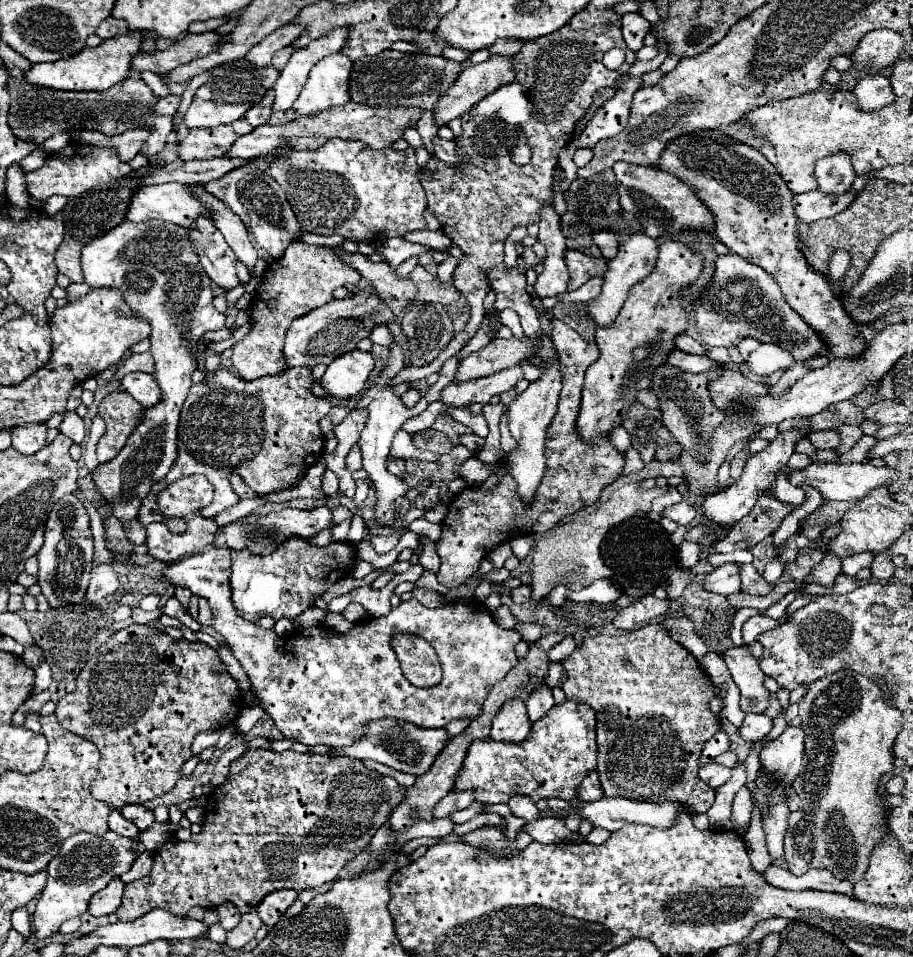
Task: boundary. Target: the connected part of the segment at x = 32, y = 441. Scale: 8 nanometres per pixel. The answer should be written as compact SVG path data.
M21 425L11 431L13 447L23 455L33 455L45 447L47 427L43 425Z

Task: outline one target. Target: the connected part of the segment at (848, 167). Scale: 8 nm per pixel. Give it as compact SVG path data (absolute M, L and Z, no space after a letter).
M835 153L831 157L817 161L815 177L819 183L819 191L841 195L851 189L855 171L853 171L853 165L847 153Z

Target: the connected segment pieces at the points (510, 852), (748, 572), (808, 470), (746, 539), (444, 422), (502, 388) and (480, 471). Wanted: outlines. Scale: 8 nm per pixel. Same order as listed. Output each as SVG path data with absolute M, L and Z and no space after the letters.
M483 825L471 833L463 835L463 843L477 847L477 849L487 849L491 851L491 855L495 855L497 859L501 857L515 857L521 849L525 849L531 843L531 835L527 835L525 831L519 831L519 835L511 841L499 827L495 825Z
M739 563L739 575L741 575L741 591L749 593L749 595L767 595L773 585L769 585L757 571L753 565L741 565Z
M835 461L835 463L811 463L805 469L789 469L787 479L795 487L809 485L817 489L825 501L833 501L833 499L851 501L851 499L863 499L875 487L893 485L897 479L897 471L889 467L873 467L869 461L865 463L837 463Z
M761 493L759 501L751 509L749 515L739 519L727 539L719 541L715 549L719 553L729 553L735 549L751 549L765 537L773 535L773 531L781 525L781 521L791 513L787 505L779 505L779 501L771 499L767 493Z
M445 413L437 415L437 419L435 419L435 423L433 423L433 429L435 429L435 431L441 431L443 435L447 435L449 441L451 441L451 445L459 445L459 439L455 439L455 437L461 437L461 435L469 433L469 429L467 429L465 425L457 423L455 419L451 419L451 417L445 415Z
M521 365L503 369L503 371L493 373L489 377L471 379L471 381L457 381L457 383L447 385L441 391L441 401L457 405L457 407L467 407L469 403L485 405L491 401L491 397L513 389L519 379L523 379Z
M471 457L471 459L465 461L465 465L459 469L459 473L469 485L483 483L491 475L491 465L485 465L485 463L477 461L475 457Z

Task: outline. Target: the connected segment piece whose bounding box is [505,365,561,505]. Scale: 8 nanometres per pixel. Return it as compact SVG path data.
M551 365L551 369L541 369L541 379L531 383L527 391L517 395L517 399L507 407L507 421L509 421L509 431L513 439L517 441L515 451L505 455L509 475L517 481L517 491L519 497L525 505L533 503L535 489L539 487L543 473L545 473L545 431L549 423L553 421L557 413L557 403L559 403L559 393L561 393L561 377L559 377L559 367Z

